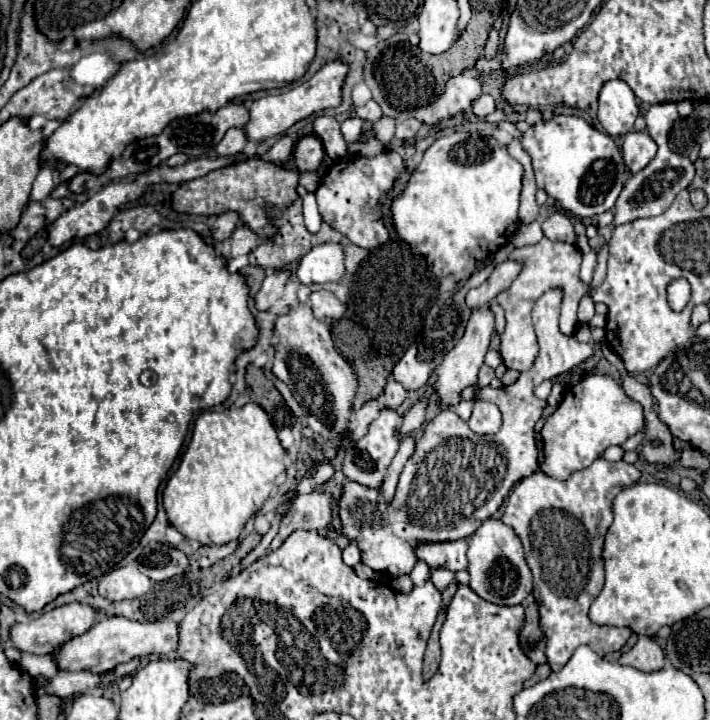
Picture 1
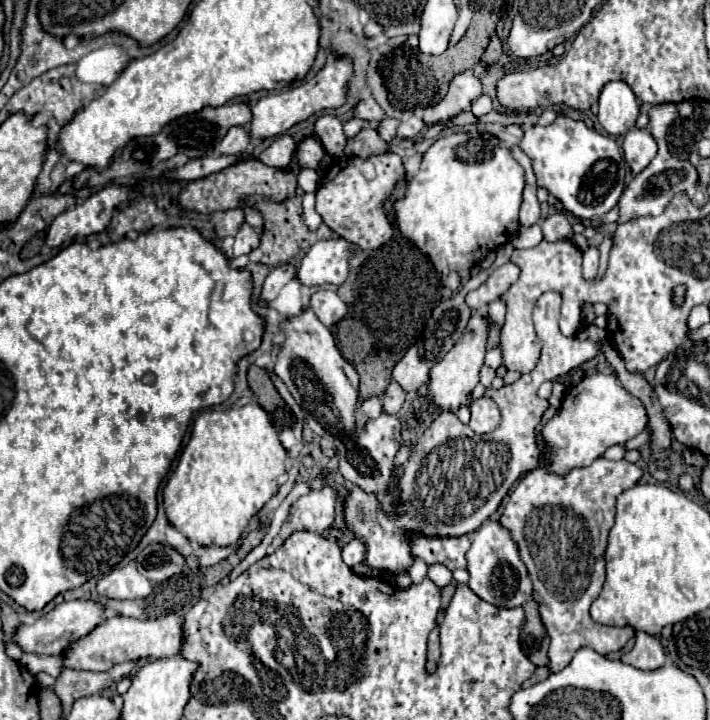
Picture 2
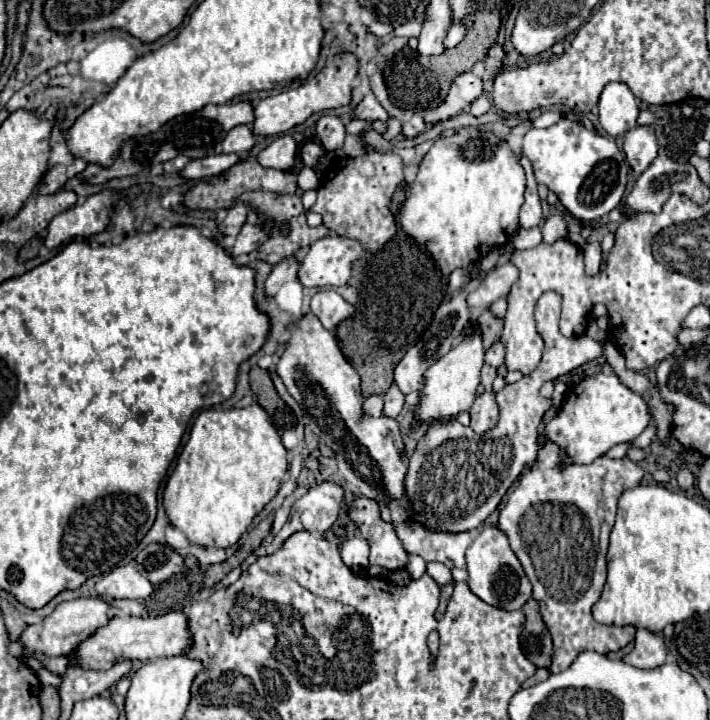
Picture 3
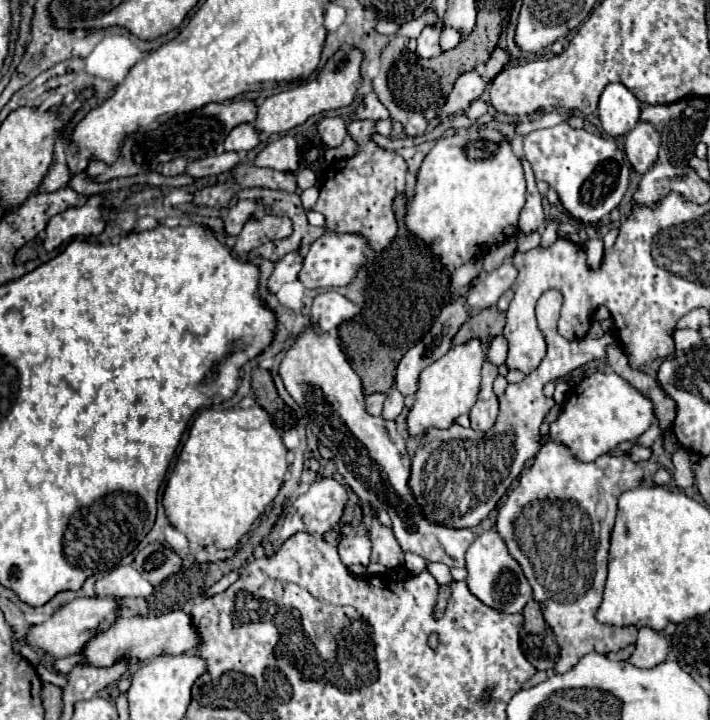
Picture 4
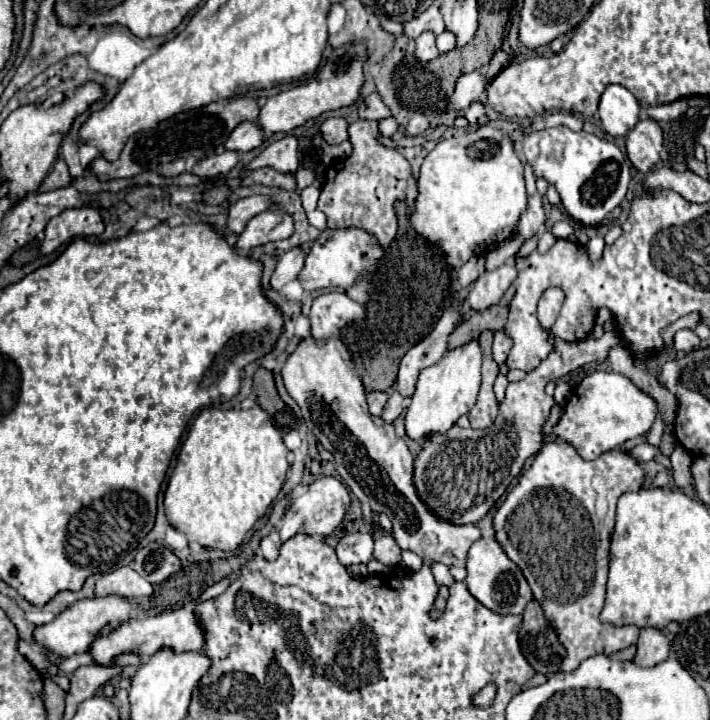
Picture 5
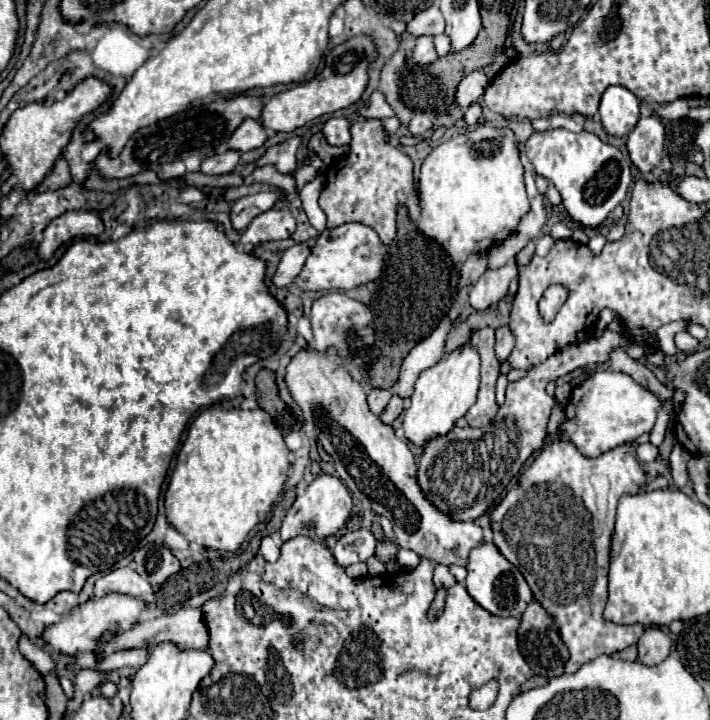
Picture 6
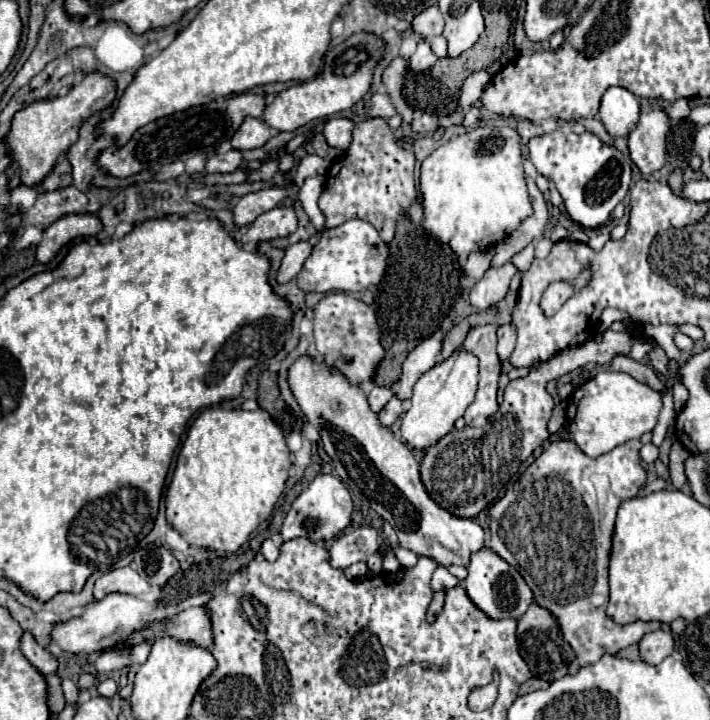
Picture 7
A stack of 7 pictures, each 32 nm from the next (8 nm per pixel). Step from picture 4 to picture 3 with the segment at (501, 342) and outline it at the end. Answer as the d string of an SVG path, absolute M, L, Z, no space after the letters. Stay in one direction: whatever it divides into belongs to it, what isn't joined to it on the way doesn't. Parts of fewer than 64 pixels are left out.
M498 340L498 342L494 342L492 348L488 350L488 364L494 366L494 368L498 368L500 364L504 364L504 356L506 356L504 344Z

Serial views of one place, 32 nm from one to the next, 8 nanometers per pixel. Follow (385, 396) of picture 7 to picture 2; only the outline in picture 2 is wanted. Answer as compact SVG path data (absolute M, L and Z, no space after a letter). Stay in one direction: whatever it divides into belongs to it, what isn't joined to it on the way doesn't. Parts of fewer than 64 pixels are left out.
M372 396L372 398L368 398L368 400L362 402L360 410L356 412L356 426L362 424L366 418L376 418L376 416L382 414L382 404L380 404L380 400L382 400L380 396Z

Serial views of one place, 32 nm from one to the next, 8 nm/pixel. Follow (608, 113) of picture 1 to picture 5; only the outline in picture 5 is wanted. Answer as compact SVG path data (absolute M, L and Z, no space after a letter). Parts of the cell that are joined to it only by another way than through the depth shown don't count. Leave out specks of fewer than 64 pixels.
M610 84L600 98L598 114L610 136L626 136L640 118L640 102L624 86Z

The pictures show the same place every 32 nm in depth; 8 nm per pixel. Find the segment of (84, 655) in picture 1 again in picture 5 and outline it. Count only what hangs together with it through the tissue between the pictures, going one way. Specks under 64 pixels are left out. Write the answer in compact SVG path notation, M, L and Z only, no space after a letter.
M180 608L174 612L164 612L154 618L132 618L126 624L120 624L108 636L98 636L92 644L92 658L96 664L108 664L112 656L120 652L138 652L142 656L152 656L158 648L170 646L174 652L184 650L204 650L204 630L200 628L200 618L190 608Z

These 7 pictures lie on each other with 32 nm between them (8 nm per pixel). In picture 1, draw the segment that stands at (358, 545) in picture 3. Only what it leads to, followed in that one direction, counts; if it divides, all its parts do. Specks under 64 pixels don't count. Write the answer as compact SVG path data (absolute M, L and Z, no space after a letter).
M350 542L350 544L342 550L342 558L344 558L344 564L346 564L346 566L356 566L356 564L362 560L358 544L356 544L356 542Z

